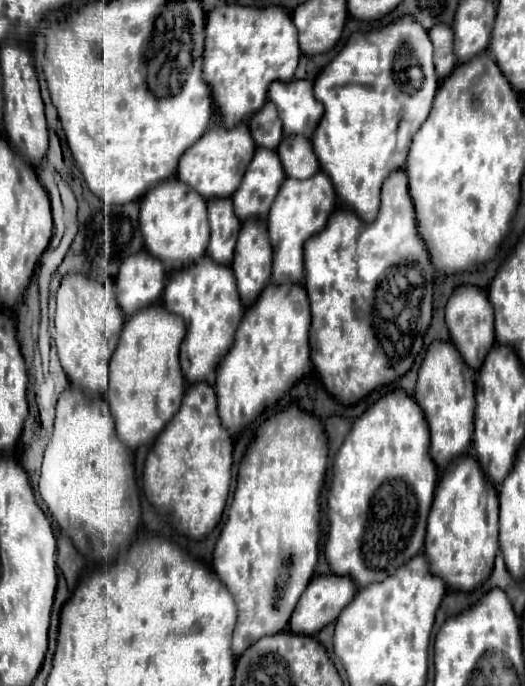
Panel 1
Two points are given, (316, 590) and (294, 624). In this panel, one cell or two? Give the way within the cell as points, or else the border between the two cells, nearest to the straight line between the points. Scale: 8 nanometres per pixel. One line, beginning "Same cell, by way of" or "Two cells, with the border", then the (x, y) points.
Same cell, by way of (311, 592)

